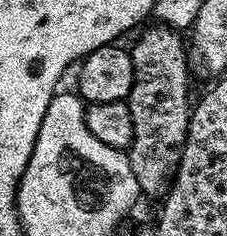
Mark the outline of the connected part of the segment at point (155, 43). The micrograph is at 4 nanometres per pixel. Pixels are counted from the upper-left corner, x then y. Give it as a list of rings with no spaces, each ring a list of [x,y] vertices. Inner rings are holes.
[[[145,26],[139,32],[141,35],[137,37],[136,44],[131,44],[130,47],[134,61],[134,85],[130,89],[126,102],[130,109],[130,117],[134,121],[134,137],[126,154],[130,161],[130,170],[133,171],[141,192],[145,196],[157,195],[160,197],[168,191],[176,174],[176,167],[180,163],[180,151],[184,148],[188,132],[188,118],[192,115],[194,103],[191,98],[188,100],[190,51],[185,40],[184,43],[180,40],[181,32],[175,27],[155,26]]]

